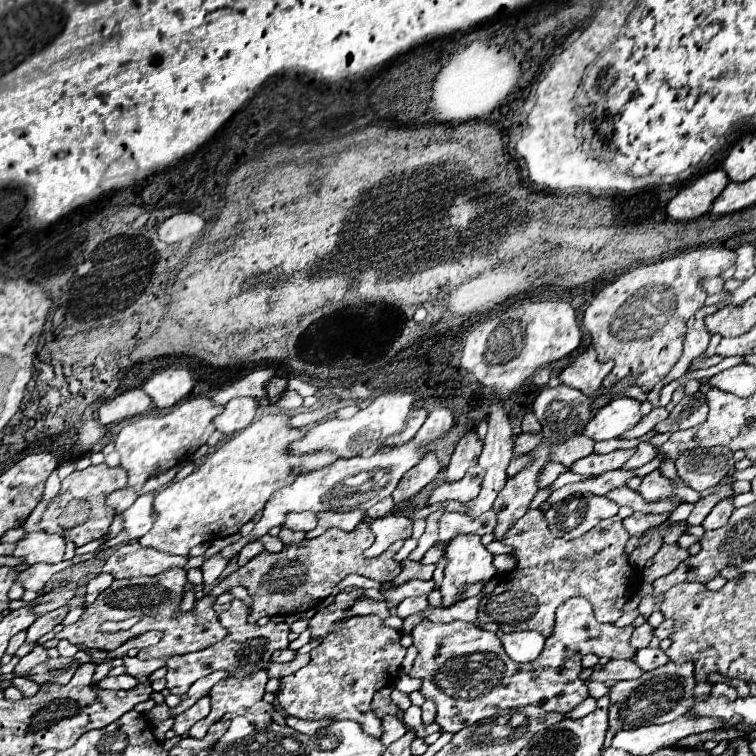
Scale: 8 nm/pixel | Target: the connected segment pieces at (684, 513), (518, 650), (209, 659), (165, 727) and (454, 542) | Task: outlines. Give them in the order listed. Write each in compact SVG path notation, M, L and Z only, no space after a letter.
M684 502L684 503L680 504L680 505L676 508L676 510L669 516L668 521L666 521L665 523L661 524L661 525L658 526L658 527L661 527L662 525L664 525L664 524L666 524L666 523L668 523L668 522L681 522L681 521L686 521L686 520L688 519L689 515L690 515L690 512L692 512L693 508L694 508L694 504L692 504L692 503Z
M522 630L502 636L504 650L514 662L530 662L538 658L544 648L544 642L546 638L538 630Z
M234 598L230 602L230 608L228 610L222 610L218 612L218 620L228 626L228 636L210 646L210 648L204 648L204 650L198 650L198 652L190 652L190 654L182 654L182 656L172 656L166 664L168 668L168 674L166 674L166 680L168 680L168 690L172 694L184 694L188 692L188 688L202 676L214 672L214 670L228 670L230 676L246 676L246 674L254 674L258 672L260 668L268 668L268 662L270 662L270 656L274 650L278 648L286 648L288 646L288 634L290 634L290 626L286 622L268 622L266 626L250 626L246 622L246 616L248 616L248 606Z
M169 718L162 722L157 723L153 727L153 734L156 740L158 740L158 742L163 742L166 740L166 732L168 732L168 730L172 728L173 723L174 723L174 719Z
M456 534L446 546L448 564L444 568L442 582L442 604L450 606L458 598L458 588L470 582L488 582L494 578L496 568L492 554L480 542L476 534Z

